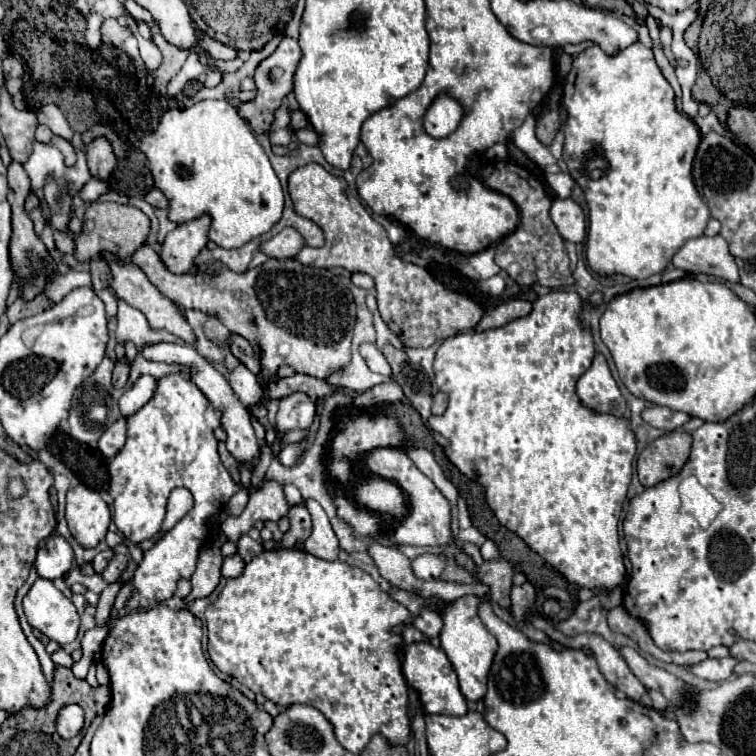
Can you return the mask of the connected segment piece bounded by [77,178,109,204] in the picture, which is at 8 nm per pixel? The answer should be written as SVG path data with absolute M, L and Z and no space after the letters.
M91 178L81 190L79 190L79 198L83 200L83 202L87 202L87 204L91 204L91 202L95 202L103 192L107 192L109 190L109 182L101 182L101 180L95 180L95 178Z

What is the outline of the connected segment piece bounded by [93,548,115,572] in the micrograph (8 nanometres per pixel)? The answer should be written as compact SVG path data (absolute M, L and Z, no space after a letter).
M107 548L107 550L99 552L99 554L95 556L95 560L93 560L93 568L95 568L95 572L101 572L101 570L107 566L107 562L113 558L113 554L115 554L113 548Z

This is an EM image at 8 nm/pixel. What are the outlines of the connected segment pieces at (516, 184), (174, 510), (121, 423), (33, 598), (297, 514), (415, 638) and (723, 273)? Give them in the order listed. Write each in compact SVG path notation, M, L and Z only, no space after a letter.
M497 162L491 168L481 172L481 180L495 192L509 196L519 208L519 226L515 232L505 236L495 248L495 262L501 270L505 270L519 286L547 286L547 288L569 288L575 284L569 256L565 250L565 242L555 230L555 224L549 218L551 196L545 186L523 168L517 168L509 162Z
M175 488L171 492L171 496L169 496L169 504L167 504L167 512L161 530L151 539L151 542L145 540L145 542L141 542L137 546L141 550L149 550L165 532L169 531L171 526L175 526L179 522L183 512L185 514L189 512L189 508L191 508L191 492L187 488Z
M119 418L115 424L111 424L103 436L99 438L99 450L103 452L103 456L109 460L113 458L125 444L127 438L127 428L125 428L125 420Z
M37 578L23 598L27 620L33 628L59 644L73 642L79 630L79 614L73 602L51 580Z
M299 504L299 506L293 506L289 510L289 522L291 522L291 528L287 532L287 546L293 548L297 540L307 540L311 536L311 514L307 512L305 504Z
M407 624L403 630L401 630L401 636L403 636L403 640L405 640L405 644L409 644L409 642L419 642L419 640L425 640L425 636L413 626L413 624Z
M699 236L687 240L673 256L671 264L691 274L711 274L729 282L739 282L739 268L729 254L723 236Z

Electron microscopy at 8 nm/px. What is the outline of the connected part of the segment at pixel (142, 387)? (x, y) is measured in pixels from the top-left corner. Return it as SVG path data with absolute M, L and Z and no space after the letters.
M141 376L131 390L127 390L121 400L119 400L119 410L121 410L121 416L123 418L129 418L133 416L135 412L139 412L149 400L151 400L151 394L155 390L155 378L153 376Z

